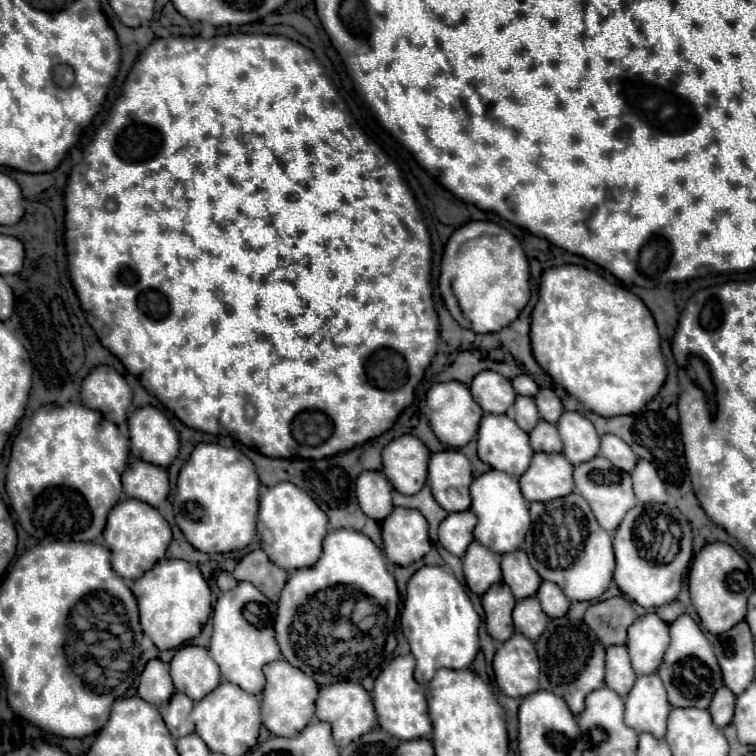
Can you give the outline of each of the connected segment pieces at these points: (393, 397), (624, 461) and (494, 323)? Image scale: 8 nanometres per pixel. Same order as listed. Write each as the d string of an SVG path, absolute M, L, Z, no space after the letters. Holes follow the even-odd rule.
M237 33L237 35L217 35L211 39L201 39L201 37L169 37L169 39L155 39L143 53L141 57L135 61L125 87L123 87L123 95L115 101L107 121L99 127L99 131L95 133L93 141L87 145L85 153L83 153L83 161L77 163L71 169L67 187L65 187L65 241L67 241L67 253L69 253L69 275L73 281L73 287L79 295L81 307L87 313L89 325L95 329L97 337L101 339L101 345L105 349L109 349L115 357L121 359L121 363L127 367L129 373L133 373L135 377L139 377L139 381L143 383L143 387L147 391L151 391L153 395L157 395L157 399L169 409L173 411L187 427L191 429L199 429L205 433L211 433L211 425L213 425L213 433L215 436L231 436L241 443L245 443L251 449L257 449L259 453L263 453L265 457L283 457L283 459L291 459L291 457L303 457L303 459L323 459L323 457L331 457L331 455L339 455L345 451L351 451L353 447L359 447L375 437L379 437L381 433L385 433L387 429L391 429L391 425L395 423L395 419L399 417L399 413L409 407L413 403L413 395L415 395L415 387L421 381L425 369L429 367L431 359L437 353L437 339L439 339L439 319L433 307L433 289L431 289L431 239L429 239L429 231L423 223L421 211L417 209L415 197L409 195L409 187L407 183L401 179L401 173L397 169L397 165L393 163L393 159L377 145L373 143L365 133L361 133L361 127L353 127L353 123L349 123L349 115L345 115L345 107L341 107L341 101L337 99L337 91L333 91L333 85L326 76L323 67L319 65L317 57L313 55L311 49L305 49L301 43L291 41L283 35L253 35L253 33ZM303 411L323 411L331 421L333 421L333 435L317 445L317 447L307 447L307 445L298 445L292 436L291 423L293 419L303 413Z
M603 435L599 453L605 455L621 471L633 471L633 467L639 461L639 457L631 451L631 447L617 435Z
M489 221L467 223L449 237L441 261L439 289L449 313L461 327L475 333L493 333L517 319L529 301L529 263L521 250L521 243L507 229Z

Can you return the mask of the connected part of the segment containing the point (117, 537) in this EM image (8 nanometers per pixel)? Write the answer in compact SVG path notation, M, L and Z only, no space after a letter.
M125 499L109 513L103 539L105 547L111 551L111 565L115 573L123 579L137 579L165 557L165 551L171 543L171 527L157 509L137 499Z

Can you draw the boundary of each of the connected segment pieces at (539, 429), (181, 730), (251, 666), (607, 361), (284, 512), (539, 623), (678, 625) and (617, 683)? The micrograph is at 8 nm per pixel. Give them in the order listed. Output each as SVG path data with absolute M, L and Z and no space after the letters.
M539 421L537 427L529 433L533 451L545 451L545 453L561 453L563 443L559 439L559 431L553 423Z
M175 693L173 699L169 701L169 707L163 709L163 721L175 739L195 731L195 725L189 717L191 709L193 709L193 701L185 693Z
M241 581L235 589L219 595L217 605L213 609L213 637L209 645L209 655L219 665L221 679L237 683L253 695L261 695L265 689L263 665L281 659L281 651L275 639L275 629L271 625L255 625L243 615L247 603L269 605L271 601L249 581Z
M559 265L543 273L539 301L531 313L531 349L555 383L563 385L585 411L601 417L641 411L667 377L661 337L645 303L581 265Z
M277 483L269 487L259 499L259 517L257 533L261 537L261 547L285 571L313 567L321 557L321 543L327 535L327 515L319 509L309 493L299 489L293 483Z
M529 597L523 601L517 601L517 607L513 609L513 621L515 627L529 637L531 641L537 641L541 637L541 633L547 627L547 615L541 611L539 599L537 597Z
M681 615L669 627L671 627L671 645L665 651L663 663L657 671L661 675L661 681L665 683L669 703L673 707L707 709L715 691L723 685L721 669L719 669L717 657L713 653L713 647L709 643L709 639L703 635L701 627L689 615Z
M625 645L607 649L607 677L605 683L609 689L617 691L621 697L627 697L637 675L629 663L629 653Z

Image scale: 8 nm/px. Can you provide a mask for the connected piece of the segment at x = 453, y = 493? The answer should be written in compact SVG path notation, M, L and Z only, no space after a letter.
M455 449L433 453L429 459L429 487L445 511L467 511L471 505L471 463Z

